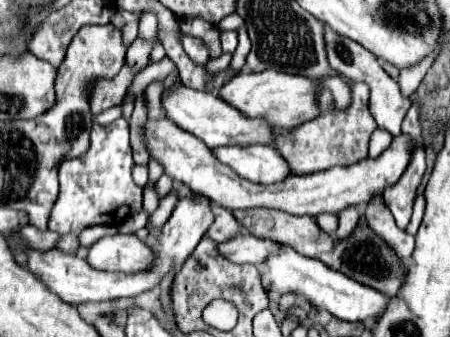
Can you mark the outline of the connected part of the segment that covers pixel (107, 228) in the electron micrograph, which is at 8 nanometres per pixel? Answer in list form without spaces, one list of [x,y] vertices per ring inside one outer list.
[[[94,225],[94,227],[86,227],[82,233],[80,233],[80,243],[82,247],[90,247],[92,243],[96,243],[100,237],[104,235],[114,235],[118,233],[116,227],[112,225]]]

